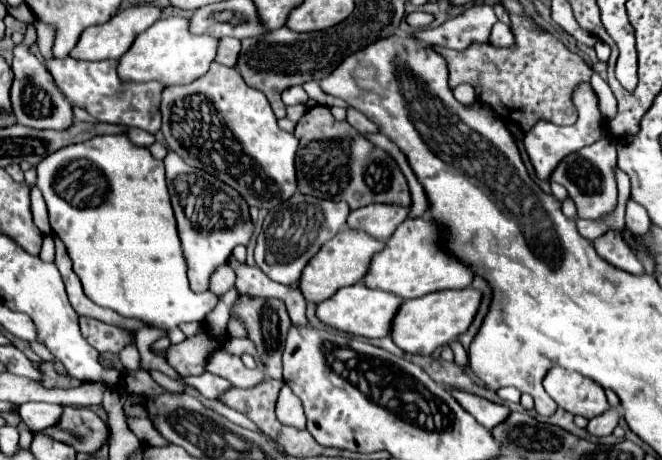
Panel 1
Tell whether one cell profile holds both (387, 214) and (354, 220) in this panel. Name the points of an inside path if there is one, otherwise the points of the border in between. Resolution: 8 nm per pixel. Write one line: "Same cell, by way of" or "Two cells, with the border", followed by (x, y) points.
Same cell, by way of (368, 212)

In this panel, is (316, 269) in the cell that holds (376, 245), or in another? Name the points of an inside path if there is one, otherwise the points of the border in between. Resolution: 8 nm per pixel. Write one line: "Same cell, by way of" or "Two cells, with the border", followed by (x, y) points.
Same cell, by way of (322, 262)

